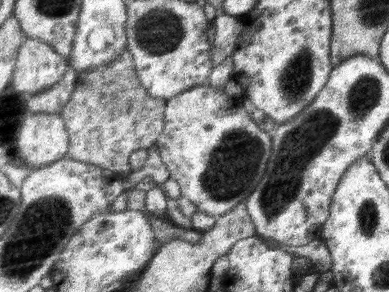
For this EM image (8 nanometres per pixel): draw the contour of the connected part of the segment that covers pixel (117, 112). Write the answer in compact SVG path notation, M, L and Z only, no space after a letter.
M129 50L107 68L83 73L69 105L62 111L72 139L69 157L128 175L133 171L133 153L153 147L164 133L166 105L165 98L153 96L145 87Z

